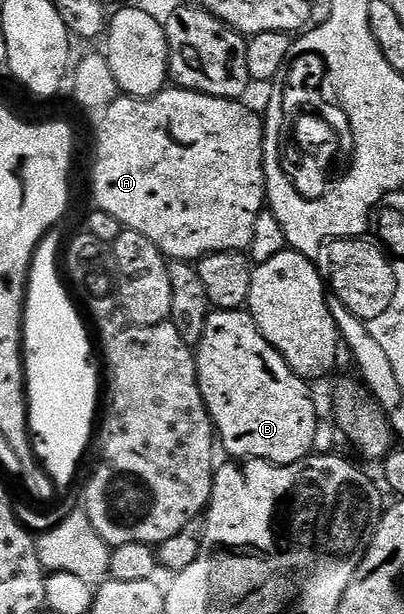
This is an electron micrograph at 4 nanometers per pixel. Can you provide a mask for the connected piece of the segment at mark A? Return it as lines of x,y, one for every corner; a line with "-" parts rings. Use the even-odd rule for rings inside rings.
163,89
159,95
150,99
131,99
119,97
112,105
101,112
98,123
98,152
94,155
94,199
97,210
112,213
123,228
136,233
144,233
152,245
156,245
170,261
197,261
212,253
225,251
245,252
252,241
252,232
256,230
256,217
267,206
266,202
266,166
262,164
264,150
264,123
254,111
245,107
245,102
221,99
205,95
199,91
181,89

